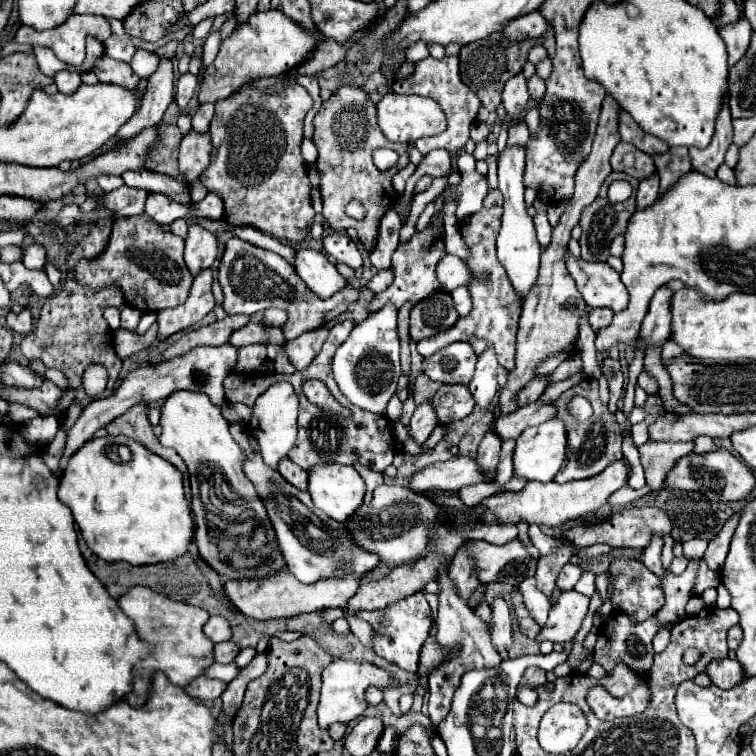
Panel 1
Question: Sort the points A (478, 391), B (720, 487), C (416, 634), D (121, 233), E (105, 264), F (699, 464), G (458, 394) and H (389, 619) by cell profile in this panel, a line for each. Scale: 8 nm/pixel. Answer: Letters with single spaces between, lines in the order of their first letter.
A
B F
C H
D E
G

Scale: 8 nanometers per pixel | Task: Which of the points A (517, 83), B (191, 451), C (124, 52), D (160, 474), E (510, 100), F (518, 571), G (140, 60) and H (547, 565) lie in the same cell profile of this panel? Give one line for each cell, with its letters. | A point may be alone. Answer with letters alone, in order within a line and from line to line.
A E
B
C
D
F
G
H

